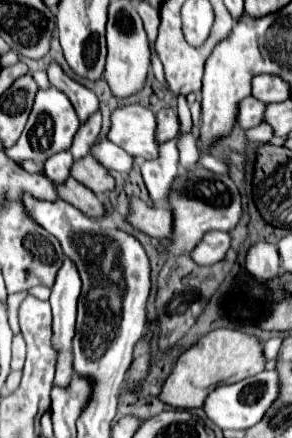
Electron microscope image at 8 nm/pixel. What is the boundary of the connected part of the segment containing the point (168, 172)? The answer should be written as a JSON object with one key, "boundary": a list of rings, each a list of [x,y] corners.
{"boundary":[[[179,136],[169,142],[163,142],[159,156],[155,160],[145,160],[141,164],[141,174],[143,174],[145,186],[155,204],[169,200],[171,186],[177,178],[177,168],[179,168],[177,140],[179,140]]]}

